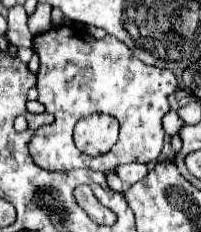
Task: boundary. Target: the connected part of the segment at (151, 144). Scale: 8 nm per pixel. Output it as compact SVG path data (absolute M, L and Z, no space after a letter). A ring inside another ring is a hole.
M58 26L46 34L38 34L34 38L34 52L40 56L38 102L46 106L46 112L56 116L52 124L34 130L28 144L30 156L40 168L90 168L108 172L120 164L152 162L158 158L164 140L162 116L170 110L168 94L176 90L176 76L170 70L160 70L134 58L132 50L114 36L96 40L84 28L76 32L70 26ZM94 112L106 112L120 120L118 142L110 152L96 158L78 154L72 140L74 124Z

